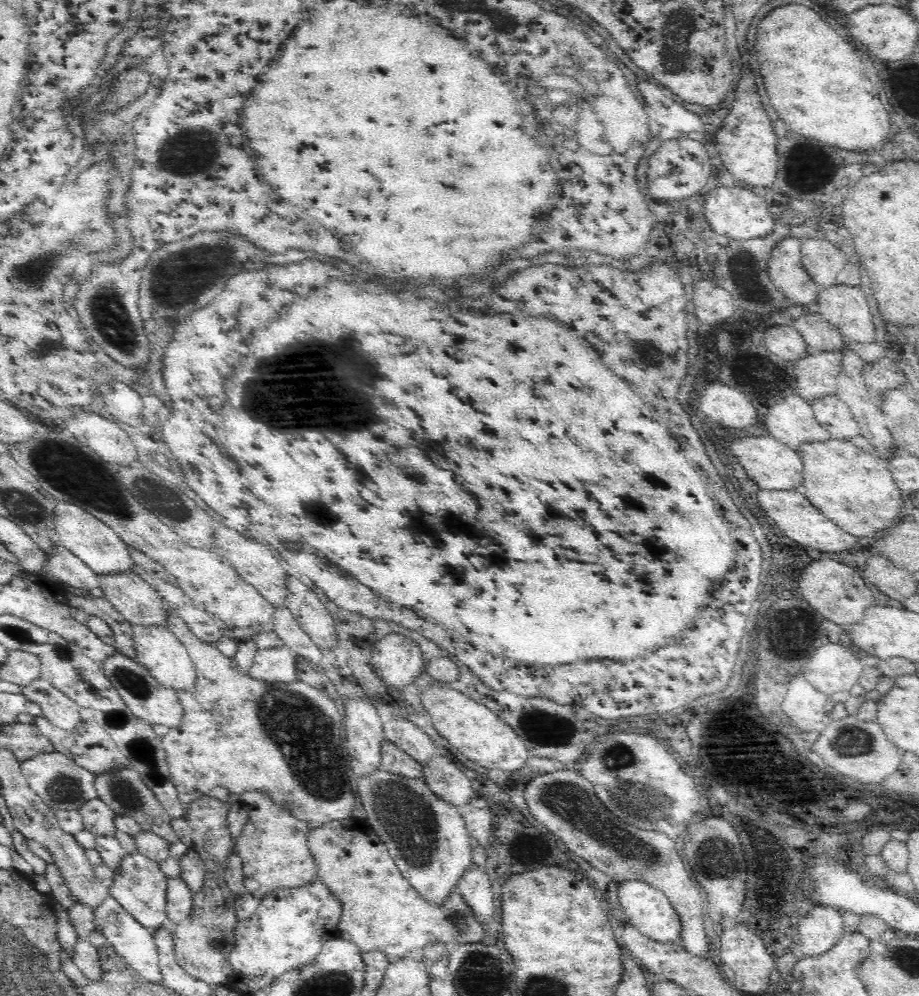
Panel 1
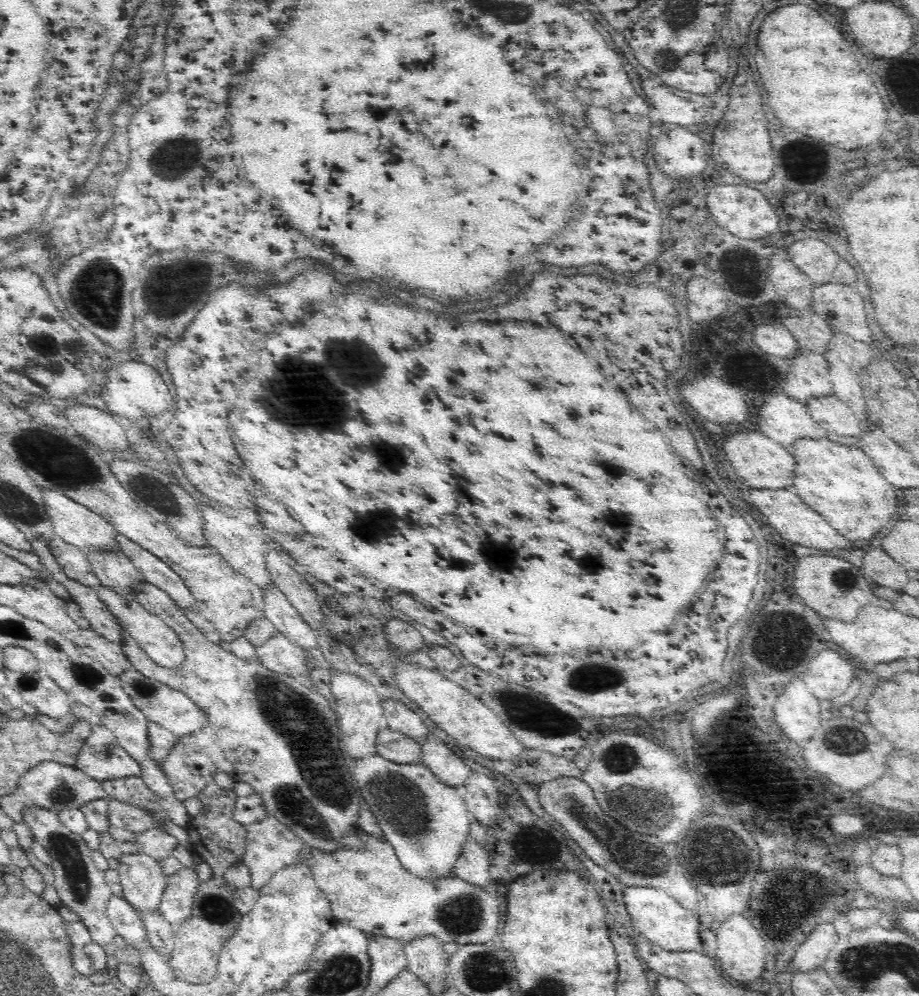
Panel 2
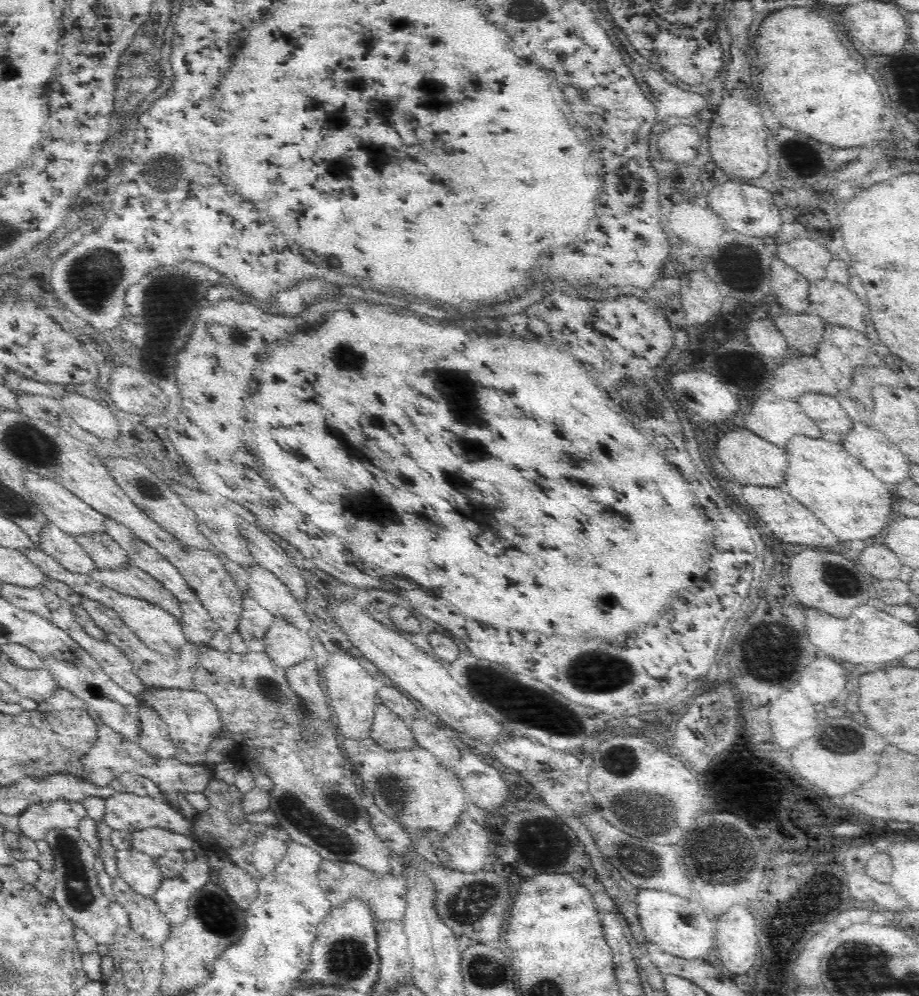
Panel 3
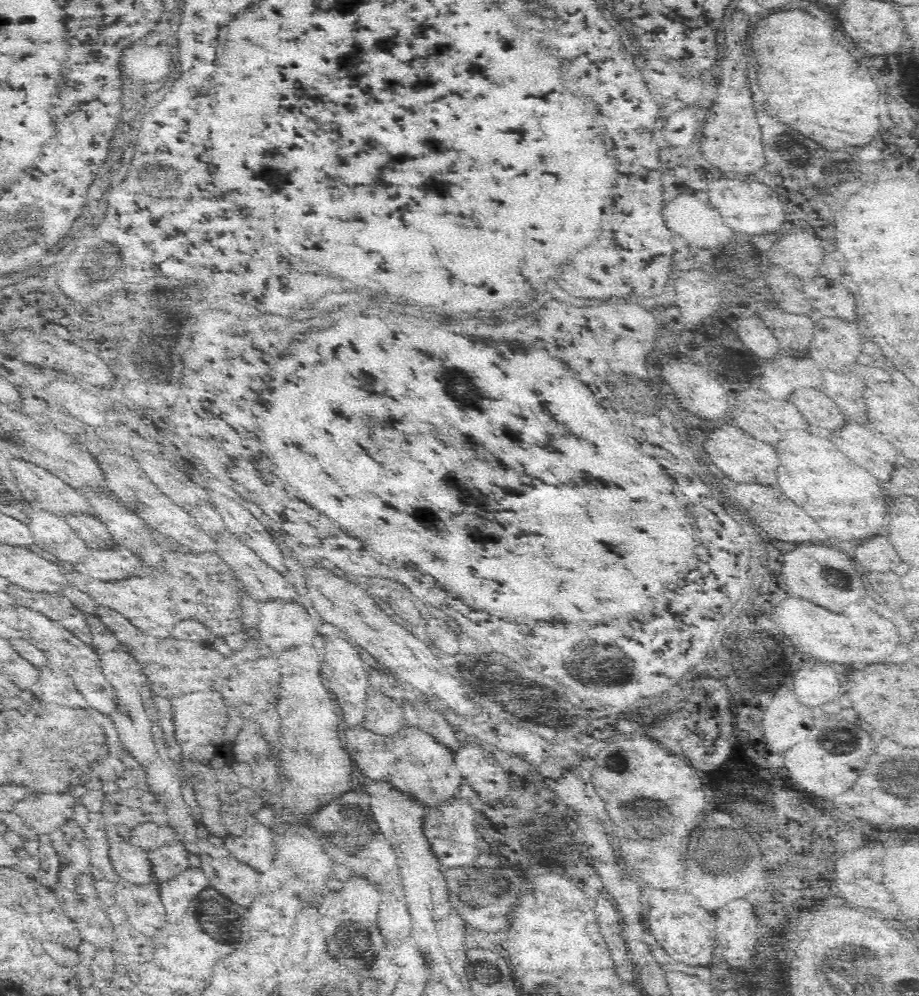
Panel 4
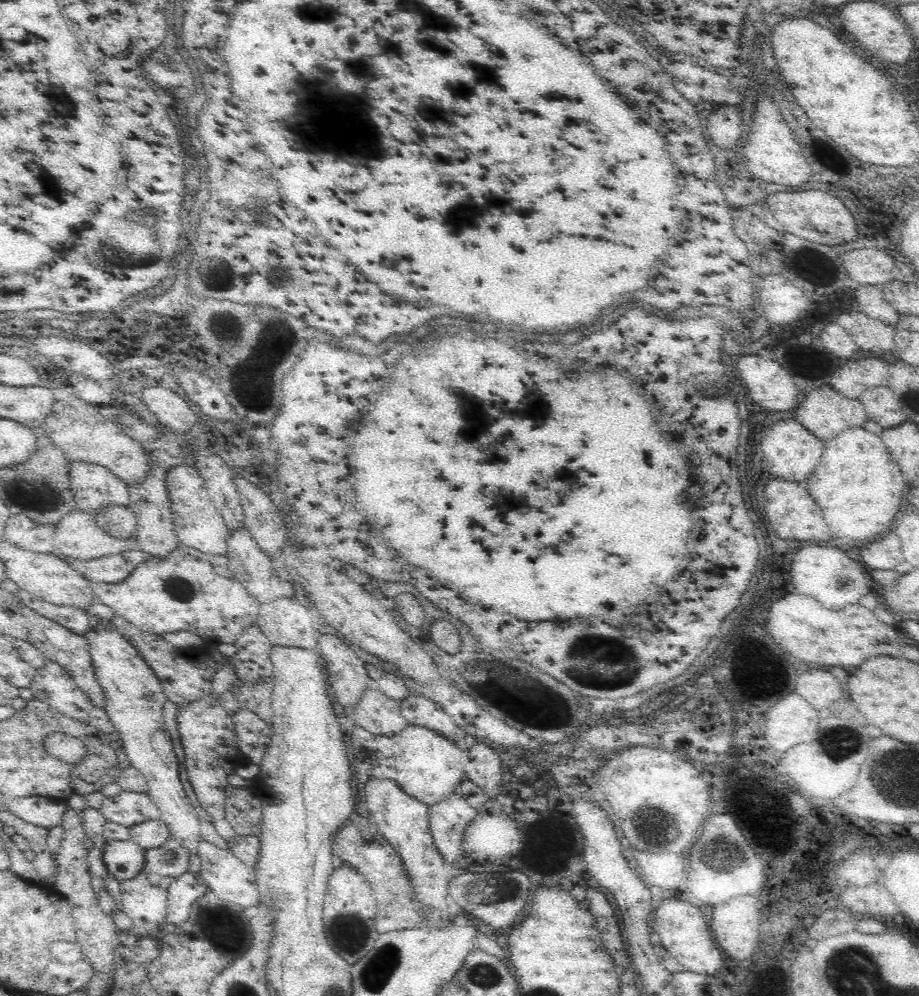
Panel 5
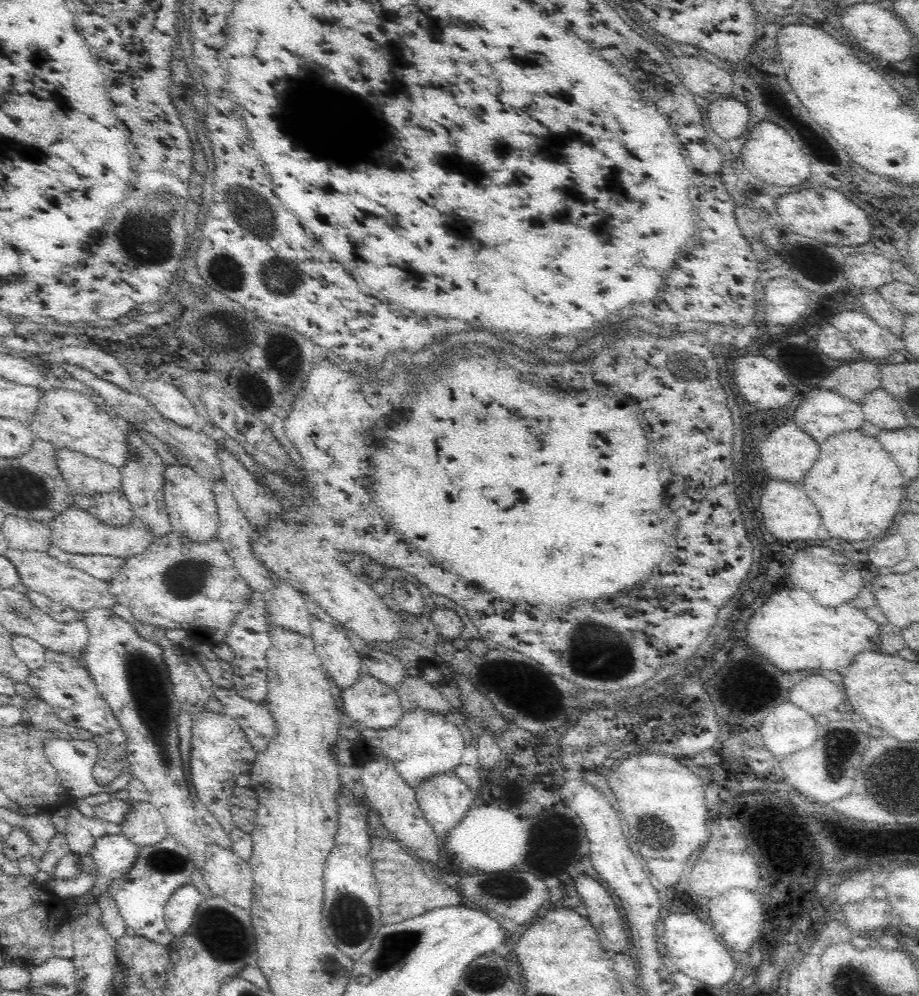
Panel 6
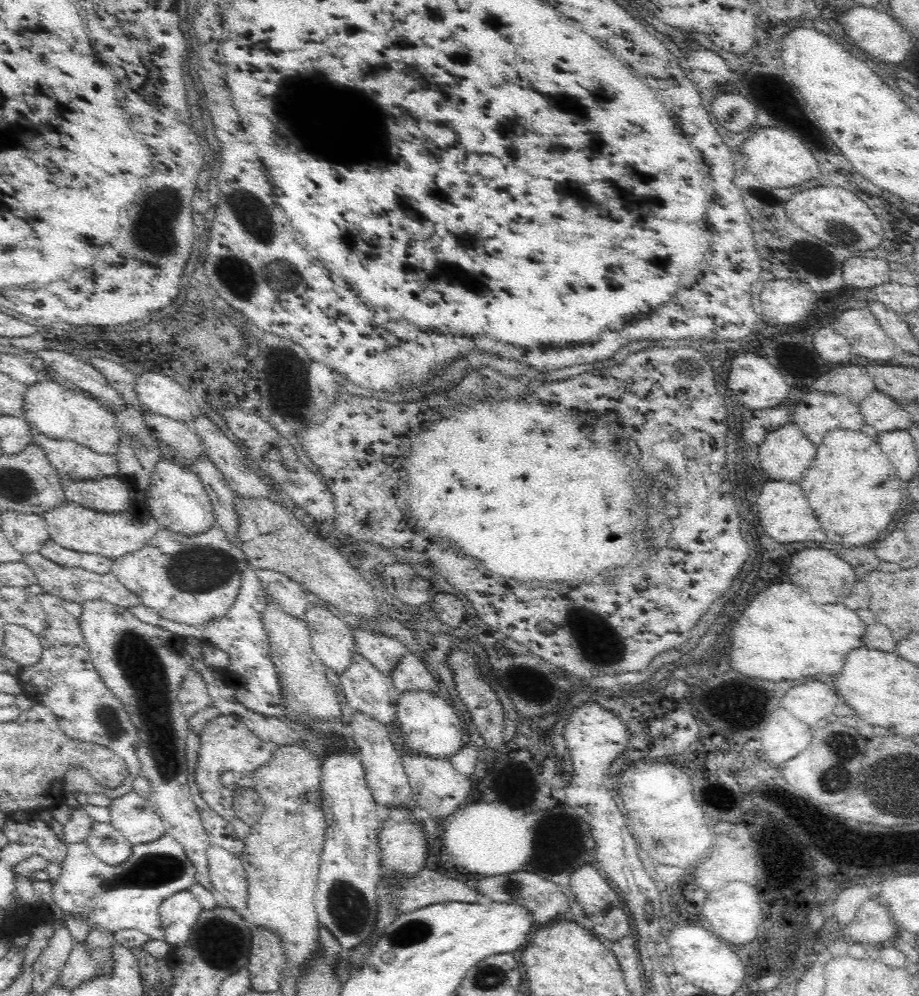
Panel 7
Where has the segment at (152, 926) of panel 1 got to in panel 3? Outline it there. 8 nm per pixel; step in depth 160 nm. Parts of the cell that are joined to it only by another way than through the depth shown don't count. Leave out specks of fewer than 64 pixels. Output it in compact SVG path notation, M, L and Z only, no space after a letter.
M134 847L131 849L116 849L115 857L119 876L122 877L138 893L154 896L162 881L161 869L157 859L140 852Z

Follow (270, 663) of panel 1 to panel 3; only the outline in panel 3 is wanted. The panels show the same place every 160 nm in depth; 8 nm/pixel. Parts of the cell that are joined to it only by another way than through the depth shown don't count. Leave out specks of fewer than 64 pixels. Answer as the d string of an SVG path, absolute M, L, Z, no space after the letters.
M277 618L270 628L267 630L265 636L265 651L278 663L281 667L289 667L306 657L316 656L317 643L310 636L310 632L306 629L300 629L285 620L285 618Z

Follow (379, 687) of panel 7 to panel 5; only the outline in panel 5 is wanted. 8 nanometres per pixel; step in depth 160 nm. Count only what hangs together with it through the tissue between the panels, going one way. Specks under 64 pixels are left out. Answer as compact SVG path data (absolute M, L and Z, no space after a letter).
M371 686L364 691L359 703L347 715L347 726L360 725L375 736L398 735L407 727L406 719L401 715L401 703L382 694Z

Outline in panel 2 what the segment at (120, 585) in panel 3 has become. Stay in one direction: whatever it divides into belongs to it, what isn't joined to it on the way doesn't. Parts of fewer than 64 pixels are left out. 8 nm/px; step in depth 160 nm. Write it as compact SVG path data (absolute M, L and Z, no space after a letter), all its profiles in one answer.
M142 580L139 583L135 584L133 588L133 599L137 600L143 608L149 610L150 613L157 614L158 617L162 618L165 623L177 632L177 635L180 637L180 640L183 642L185 648L185 659L183 663L176 669L165 668L158 665L154 660L150 659L149 656L140 648L139 644L130 636L130 633L122 627L124 630L124 642L122 642L122 650L126 653L128 660L134 664L134 668L139 673L147 676L148 678L155 678L158 682L166 683L172 688L178 689L179 691L185 692L186 695L192 697L194 702L198 703L206 715L208 715L208 721L210 721L210 728L206 726L206 732L200 730L192 736L184 736L180 742L174 744L172 748L172 753L162 762L163 771L165 772L170 786L173 788L175 798L181 800L183 803L185 800L192 798L193 796L198 796L199 792L206 786L208 781L211 781L211 778L216 776L219 772L224 772L230 776L234 782L236 781L246 781L252 786L256 793L262 795L264 799L264 804L267 810L268 815L272 815L277 819L278 822L281 822L284 826L288 827L296 836L302 838L304 844L310 844L312 848L316 850L321 850L326 854L334 854L342 848L349 848L349 850L366 850L366 841L358 835L358 830L360 826L358 824L359 816L358 808L364 802L361 796L361 793L358 792L358 788L352 782L352 776L350 776L351 761L340 750L340 742L338 741L338 721L336 720L336 715L330 708L330 703L328 699L324 698L326 692L316 692L306 688L296 677L290 676L286 673L280 673L268 669L267 666L262 665L260 657L256 654L250 659L242 659L232 651L228 649L226 645L223 644L214 644L206 640L206 637L199 631L199 629L194 626L194 624L186 617L186 614L179 608L174 599L170 598L170 595L166 591L158 588L158 585L150 583L150 581Z

